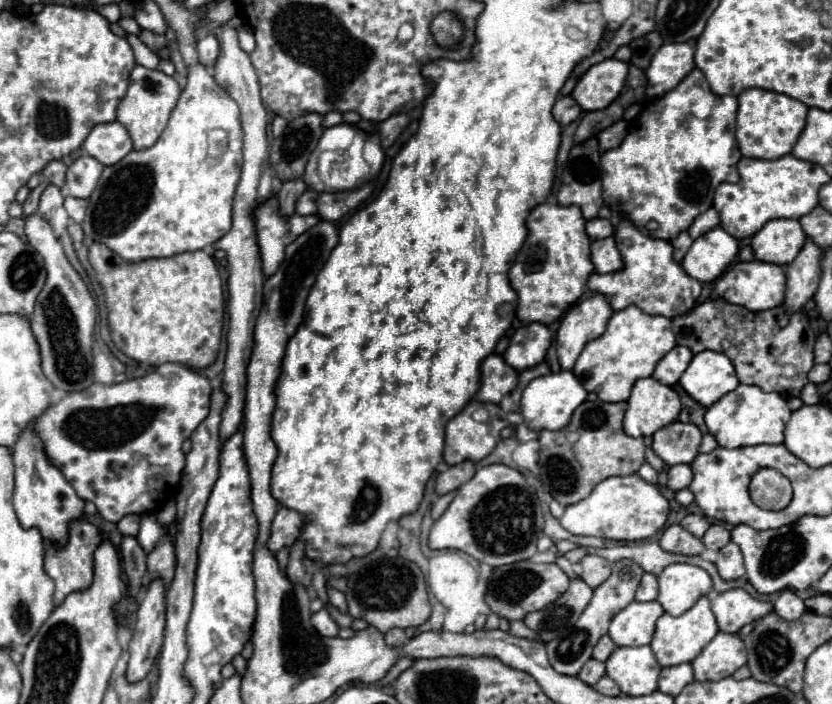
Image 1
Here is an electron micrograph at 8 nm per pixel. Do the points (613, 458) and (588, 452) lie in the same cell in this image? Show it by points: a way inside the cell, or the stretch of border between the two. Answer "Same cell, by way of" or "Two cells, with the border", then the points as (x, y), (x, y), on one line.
Same cell, by way of (601, 459)

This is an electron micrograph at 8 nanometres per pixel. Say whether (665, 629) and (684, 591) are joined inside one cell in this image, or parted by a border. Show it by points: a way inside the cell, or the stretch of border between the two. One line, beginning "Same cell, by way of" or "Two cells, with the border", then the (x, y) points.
Two cells, with the border (665, 612), (674, 617), (683, 615), (696, 604), (700, 597), (710, 595)

